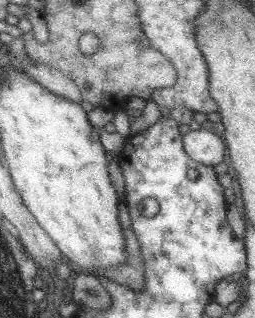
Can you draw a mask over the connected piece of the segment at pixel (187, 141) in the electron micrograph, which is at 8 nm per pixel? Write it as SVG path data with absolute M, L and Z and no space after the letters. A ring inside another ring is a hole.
M207 125L200 130L192 130L184 134L182 145L188 157L211 167L220 164L227 151L223 138L216 136Z

